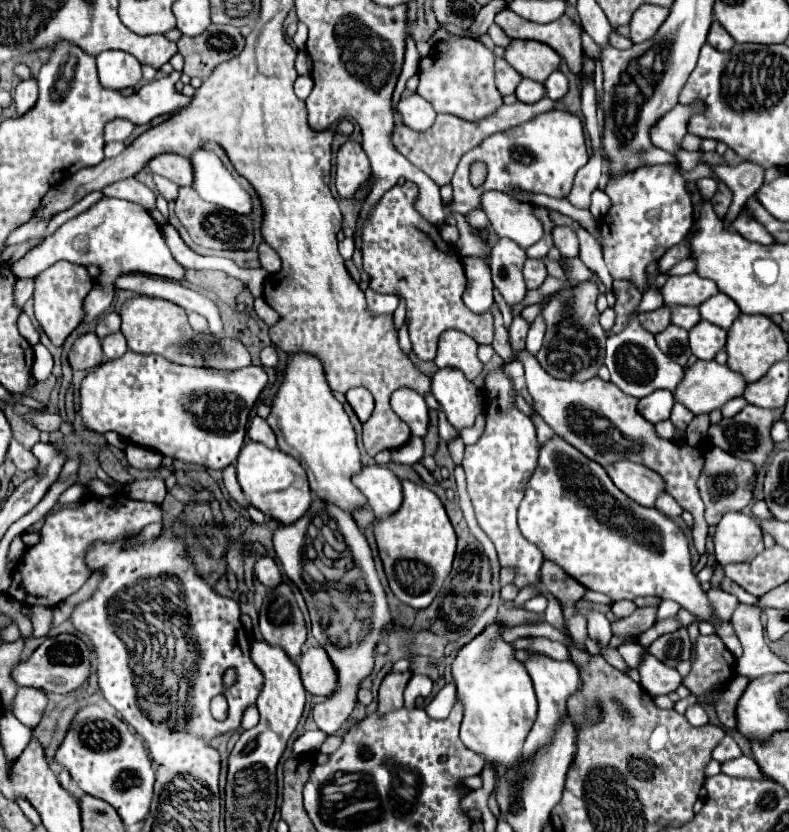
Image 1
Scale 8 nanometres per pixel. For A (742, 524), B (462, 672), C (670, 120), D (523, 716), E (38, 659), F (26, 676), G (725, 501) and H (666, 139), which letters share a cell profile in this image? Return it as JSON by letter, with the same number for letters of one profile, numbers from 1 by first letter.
{"A":1,"B":2,"C":3,"D":2,"E":4,"F":4,"G":5,"H":3}

